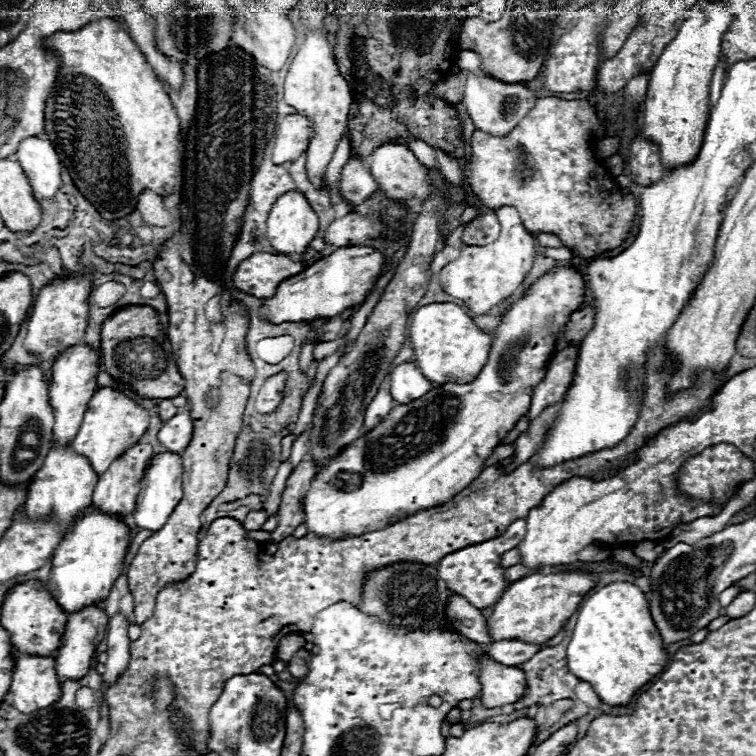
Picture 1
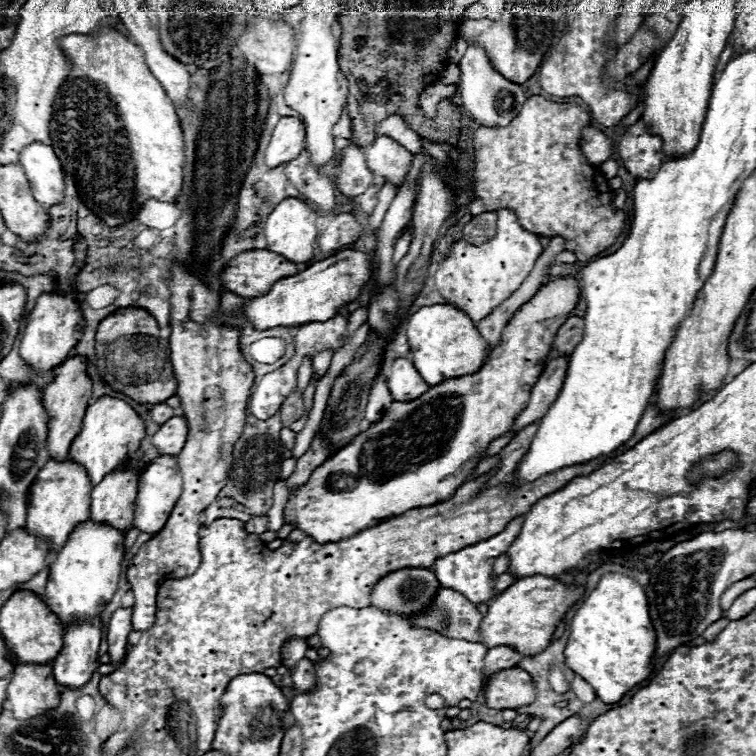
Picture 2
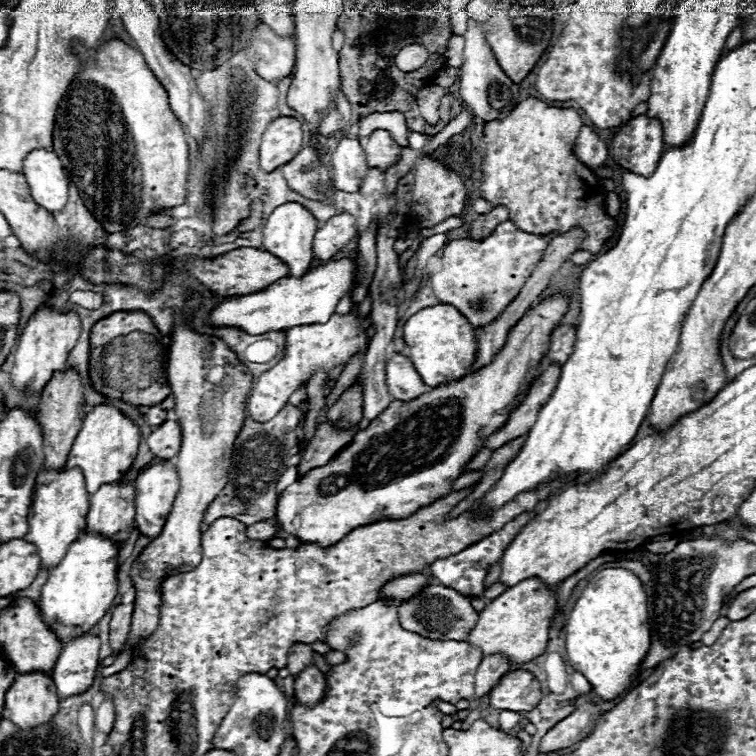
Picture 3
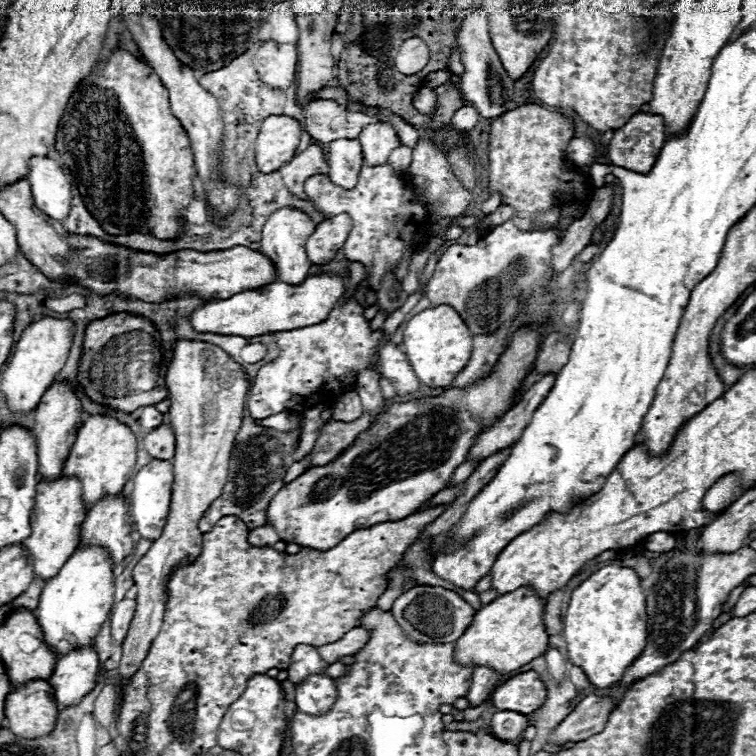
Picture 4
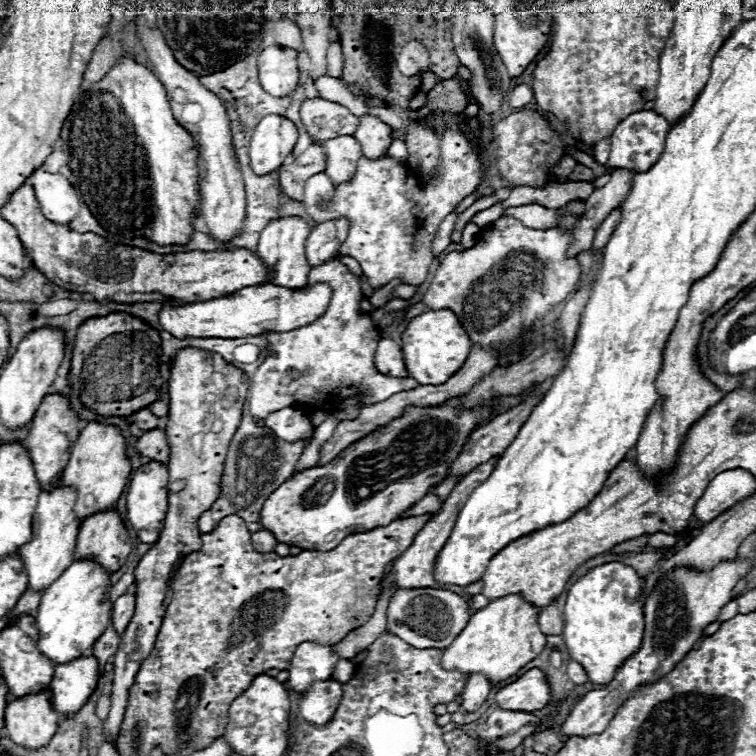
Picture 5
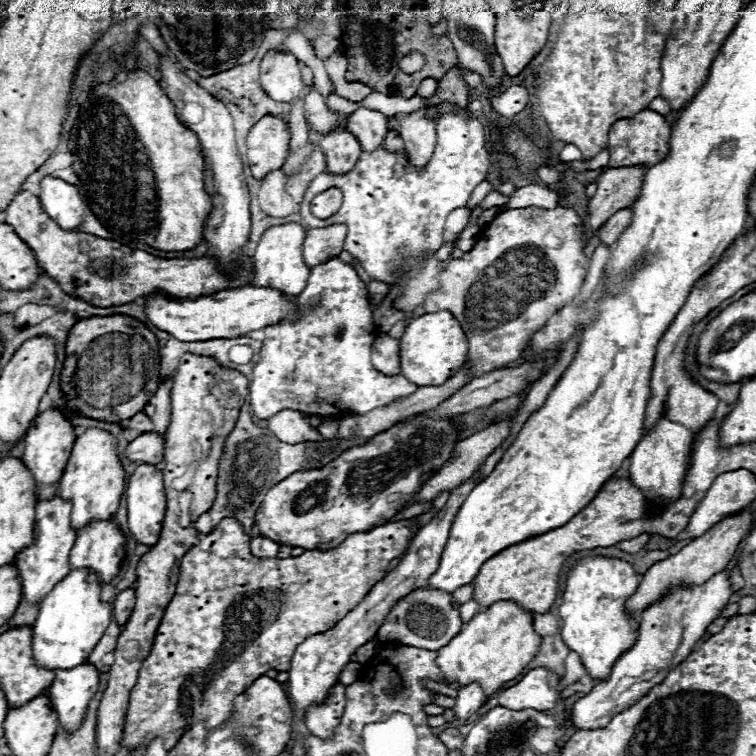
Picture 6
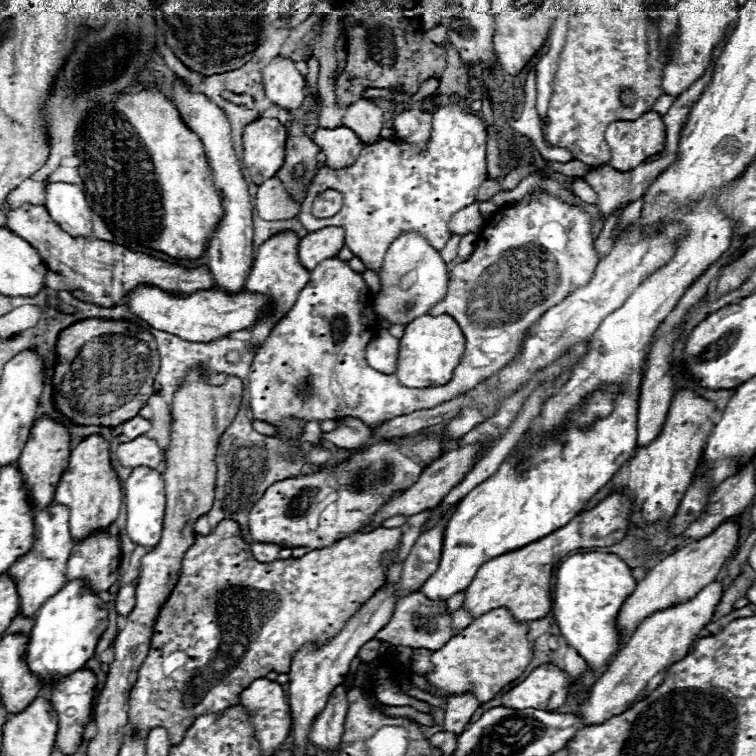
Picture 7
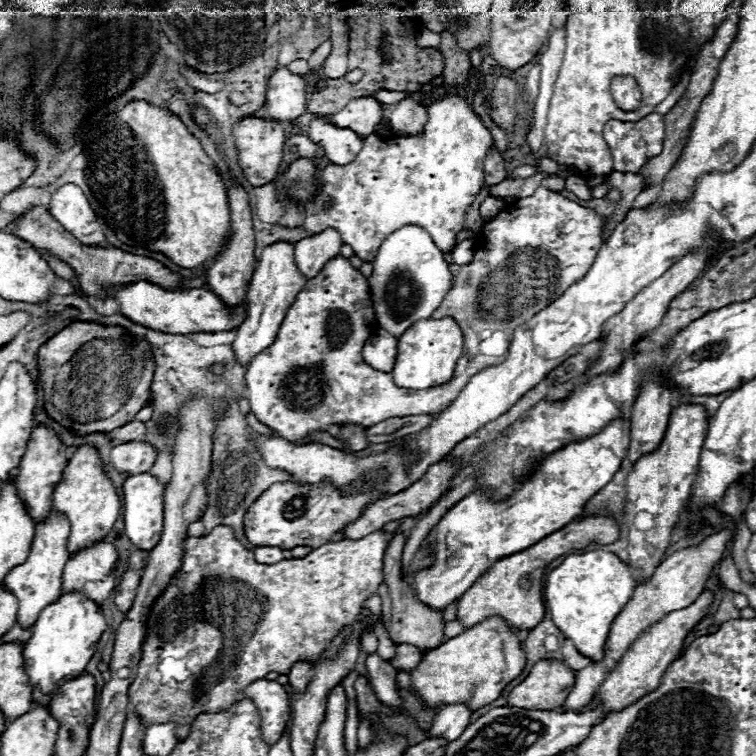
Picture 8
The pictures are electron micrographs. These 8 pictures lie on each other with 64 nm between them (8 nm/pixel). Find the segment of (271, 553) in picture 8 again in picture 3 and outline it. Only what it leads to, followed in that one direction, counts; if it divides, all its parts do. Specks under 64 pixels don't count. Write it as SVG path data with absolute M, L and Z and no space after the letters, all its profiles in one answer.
M260 520L258 524L252 524L246 528L246 534L252 538L252 540L270 540L270 536L276 534L274 526L270 520Z

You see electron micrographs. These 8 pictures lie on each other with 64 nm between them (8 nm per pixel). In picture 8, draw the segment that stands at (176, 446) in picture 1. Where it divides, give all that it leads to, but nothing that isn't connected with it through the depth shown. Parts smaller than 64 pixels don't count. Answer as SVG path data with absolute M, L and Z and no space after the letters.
M126 442L112 448L110 462L118 472L148 472L158 458L158 450L148 442Z

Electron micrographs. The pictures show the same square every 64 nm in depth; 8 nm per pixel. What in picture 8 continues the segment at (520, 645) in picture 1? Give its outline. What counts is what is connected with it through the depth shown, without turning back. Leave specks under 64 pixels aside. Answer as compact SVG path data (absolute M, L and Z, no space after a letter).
M448 704L440 708L430 728L430 738L442 736L446 740L456 740L470 724L470 714L472 710L466 704Z

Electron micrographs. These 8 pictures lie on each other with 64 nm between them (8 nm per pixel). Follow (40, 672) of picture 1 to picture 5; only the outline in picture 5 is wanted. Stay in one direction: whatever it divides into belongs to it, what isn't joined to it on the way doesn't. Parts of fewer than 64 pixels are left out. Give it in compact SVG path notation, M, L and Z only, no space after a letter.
M48 688L22 698L12 698L6 704L6 734L26 748L46 746L58 728L58 712L52 708Z

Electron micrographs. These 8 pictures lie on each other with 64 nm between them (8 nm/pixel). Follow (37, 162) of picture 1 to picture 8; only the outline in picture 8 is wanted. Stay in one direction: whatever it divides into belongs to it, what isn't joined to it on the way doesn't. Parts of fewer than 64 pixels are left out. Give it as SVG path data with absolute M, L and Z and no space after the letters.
M64 184L54 190L48 210L66 232L88 246L108 246L102 226L96 222L96 214L86 194L76 184Z

